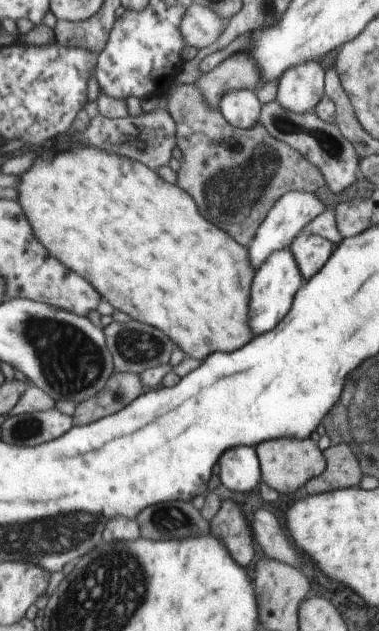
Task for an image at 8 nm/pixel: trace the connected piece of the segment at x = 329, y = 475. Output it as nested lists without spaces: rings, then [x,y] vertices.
[[[347,443],[331,444],[323,451],[323,456],[326,460],[325,470],[305,485],[310,496],[337,489],[360,488],[363,477],[361,467]]]

